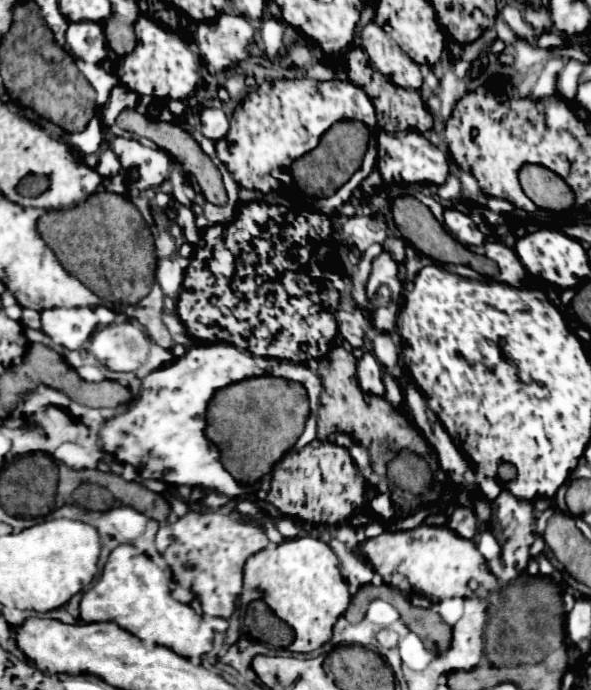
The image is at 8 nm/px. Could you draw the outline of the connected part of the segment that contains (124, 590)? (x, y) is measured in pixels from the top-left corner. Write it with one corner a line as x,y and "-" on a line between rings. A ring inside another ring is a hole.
119,545
111,551
101,579
81,599
81,619
85,623
115,621
141,641
165,645
187,659
199,659
213,649
213,629
203,627
191,605
171,597
165,573
133,545

